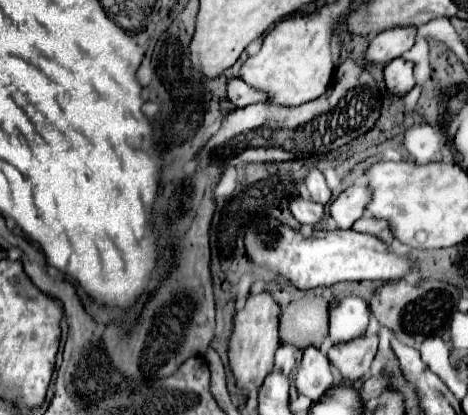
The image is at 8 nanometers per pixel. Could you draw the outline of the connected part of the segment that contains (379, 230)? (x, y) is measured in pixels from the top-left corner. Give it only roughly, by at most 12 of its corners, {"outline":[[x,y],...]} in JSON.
{"outline":[[363,216],[353,224],[355,232],[377,236],[391,244],[393,234],[385,220]]}

